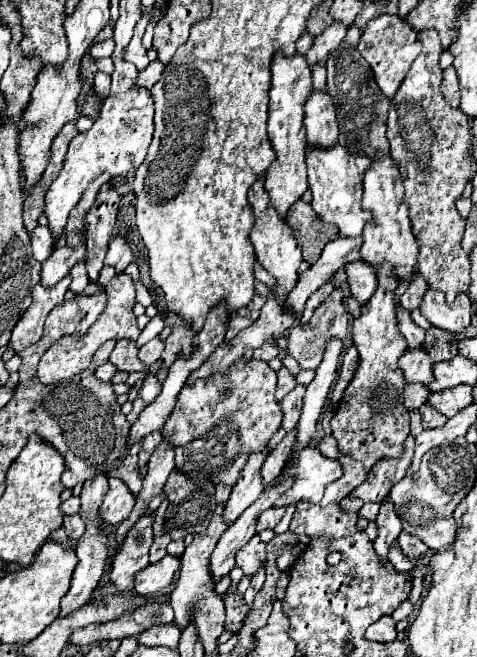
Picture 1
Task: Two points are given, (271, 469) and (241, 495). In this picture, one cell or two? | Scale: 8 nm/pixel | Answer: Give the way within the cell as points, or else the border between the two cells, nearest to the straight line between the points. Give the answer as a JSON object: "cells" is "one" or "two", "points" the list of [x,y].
{"cells":"two","points":[[266,488],[262,484],[262,482],[260,482],[260,466],[263,464],[264,458],[267,458],[267,455],[270,452]]}

